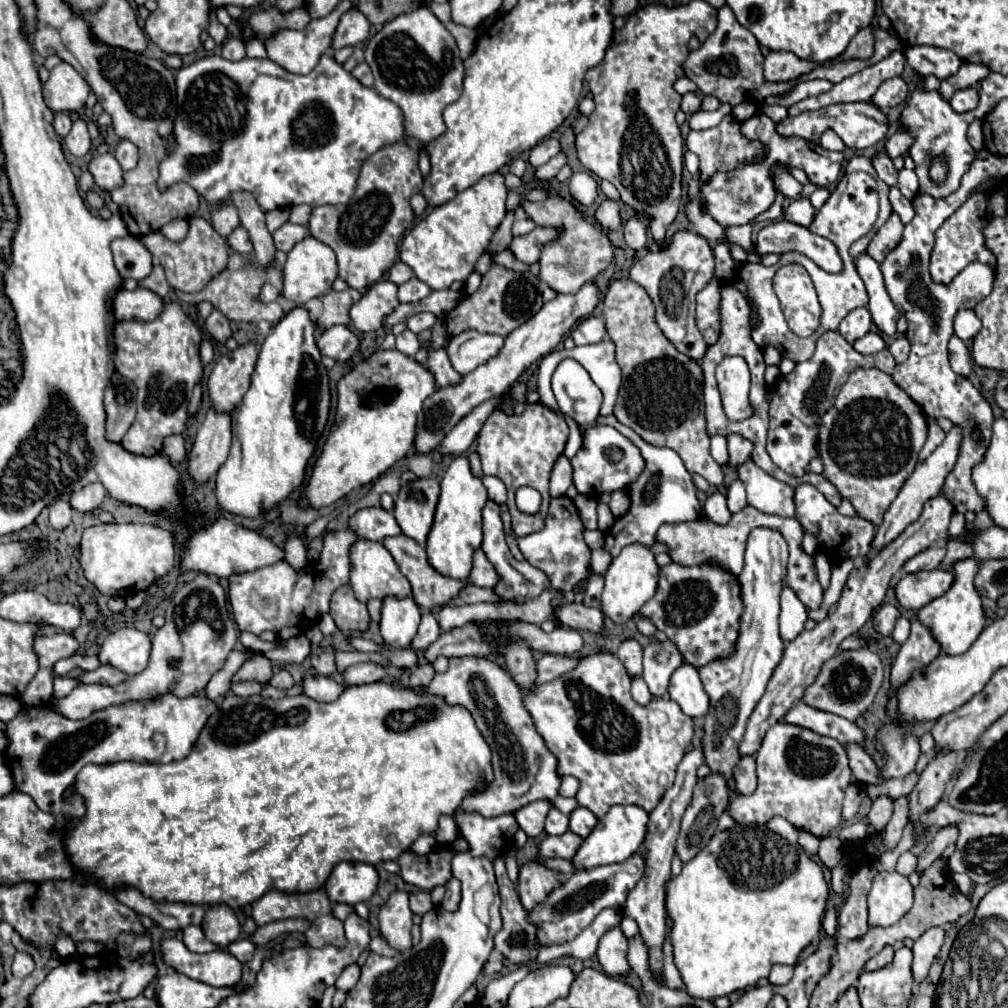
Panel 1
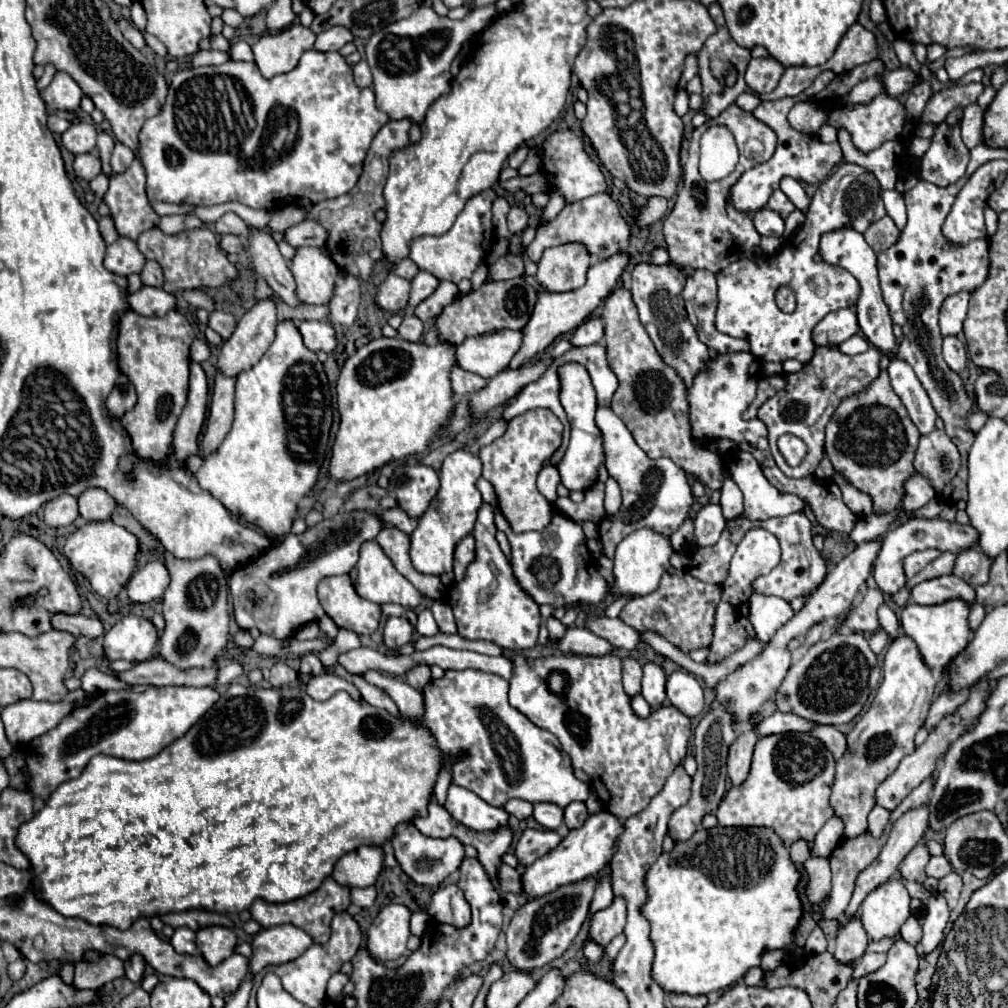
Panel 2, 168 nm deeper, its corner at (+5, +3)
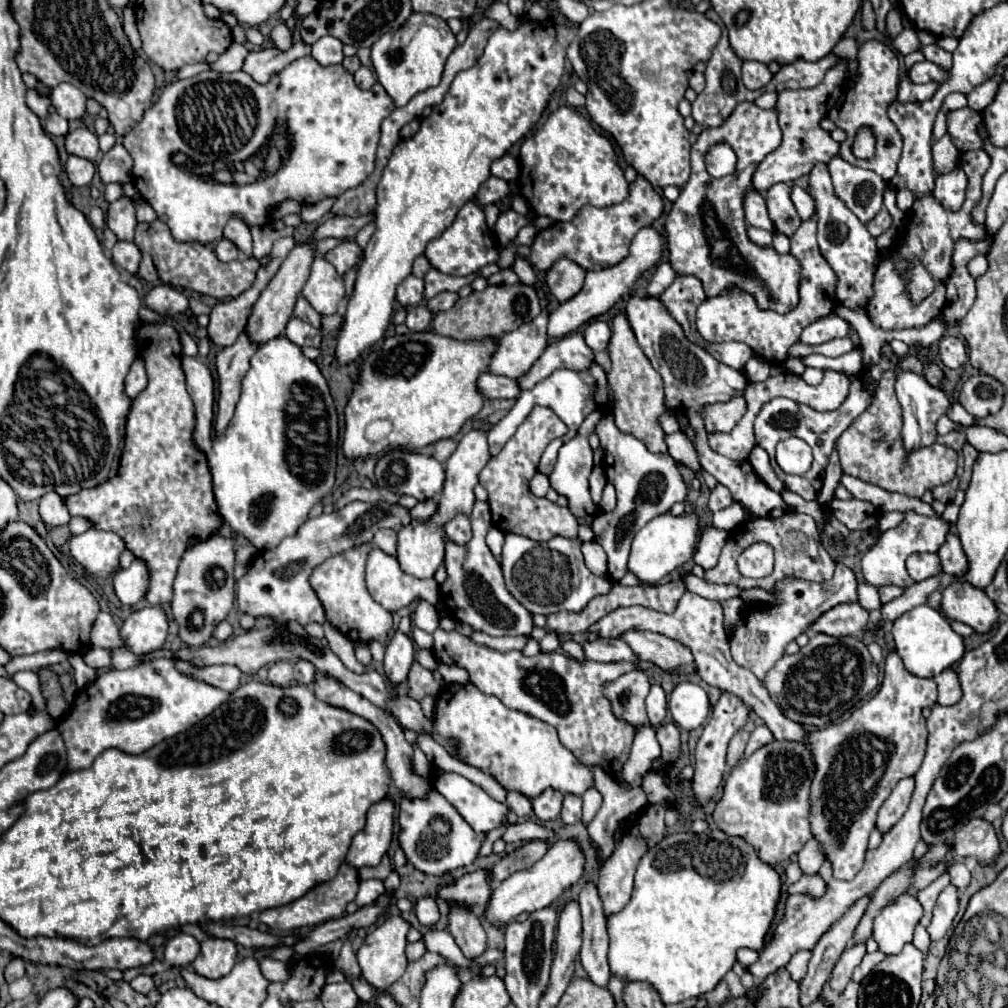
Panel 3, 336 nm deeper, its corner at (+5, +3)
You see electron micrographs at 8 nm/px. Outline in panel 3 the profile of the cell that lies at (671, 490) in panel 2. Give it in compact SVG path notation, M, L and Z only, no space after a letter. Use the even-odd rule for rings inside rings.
M604 414L600 418L600 422L596 424L596 434L604 450L606 478L616 486L618 492L618 506L614 508L614 512L596 516L592 522L592 530L594 540L604 548L608 556L608 576L616 582L626 574L628 544L634 538L634 532L638 532L652 518L670 512L676 502L684 502L688 496L688 488L680 474L680 466L672 456L648 452L644 442L618 430L612 414Z

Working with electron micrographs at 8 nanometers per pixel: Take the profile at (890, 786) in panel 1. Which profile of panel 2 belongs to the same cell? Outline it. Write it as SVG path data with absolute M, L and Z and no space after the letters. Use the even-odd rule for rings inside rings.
M980 682L980 684L972 690L970 698L958 708L958 712L954 712L952 716L946 716L946 718L930 732L930 736L926 738L926 742L924 742L922 746L918 746L910 756L906 756L906 758L900 762L900 766L896 768L896 772L894 772L892 776L888 776L888 778L878 786L878 790L876 790L876 802L878 802L878 806L882 806L882 808L886 808L886 810L892 812L892 810L894 810L920 782L924 782L928 776L933 776L934 780L937 779L938 768L940 762L942 762L942 758L944 758L944 754L946 754L946 750L948 750L948 746L950 746L964 730L968 730L968 728L972 726L972 722L976 720L976 716L978 716L978 714L982 712L982 708L984 708L986 696L988 696L988 682Z

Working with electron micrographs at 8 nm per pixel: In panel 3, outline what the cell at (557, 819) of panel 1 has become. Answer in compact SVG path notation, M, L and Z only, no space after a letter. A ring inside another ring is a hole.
M548 788L546 792L542 792L542 796L536 796L532 800L532 810L540 822L556 820L562 810L562 800L564 800L564 796L558 790Z

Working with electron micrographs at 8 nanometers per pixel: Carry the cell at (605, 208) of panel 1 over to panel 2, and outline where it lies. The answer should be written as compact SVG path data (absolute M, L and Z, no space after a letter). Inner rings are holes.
M596 194L596 196L590 196L586 200L566 204L556 220L540 226L536 232L536 238L532 240L532 244L528 244L526 254L532 262L538 262L546 248L570 244L570 242L580 242L586 246L586 250L592 256L606 260L606 258L628 248L630 236L632 236L632 226L634 226L634 222L622 214L620 204L614 202L614 198L610 194Z

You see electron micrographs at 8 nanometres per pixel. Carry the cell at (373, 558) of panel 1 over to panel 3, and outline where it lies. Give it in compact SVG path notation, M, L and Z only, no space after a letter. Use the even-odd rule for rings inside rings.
M372 548L372 552L368 554L368 562L366 562L366 586L368 586L370 596L376 602L380 602L390 612L396 612L398 608L406 608L414 600L428 602L432 606L436 606L438 600L440 600L440 586L436 584L434 578L420 580L420 578L414 578L414 576L402 572L398 560L394 556L388 556L380 548Z

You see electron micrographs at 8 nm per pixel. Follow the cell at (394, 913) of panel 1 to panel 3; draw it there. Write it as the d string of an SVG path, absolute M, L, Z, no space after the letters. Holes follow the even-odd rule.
M388 916L384 918L382 924L376 926L374 932L370 932L364 940L364 944L360 946L358 950L358 964L362 968L362 978L376 986L376 988L388 988L394 980L398 980L402 976L402 972L406 970L406 954L404 954L404 948L406 948L406 934L410 930L410 922L406 922L402 916Z

